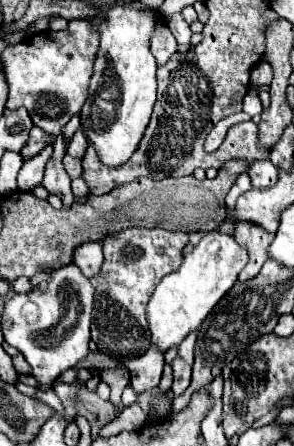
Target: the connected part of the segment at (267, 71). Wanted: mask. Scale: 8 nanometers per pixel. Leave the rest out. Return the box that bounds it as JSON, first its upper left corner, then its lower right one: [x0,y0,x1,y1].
[251,61,271,87]

